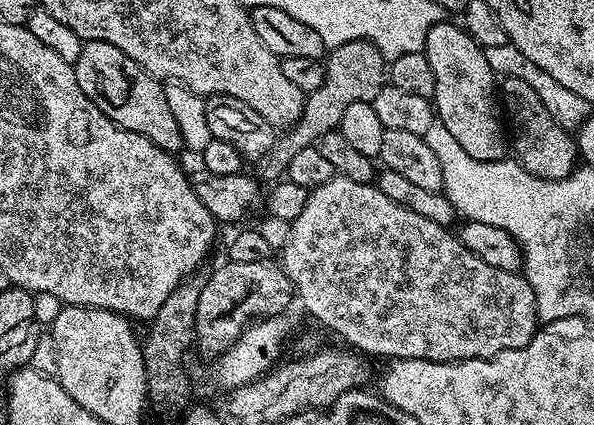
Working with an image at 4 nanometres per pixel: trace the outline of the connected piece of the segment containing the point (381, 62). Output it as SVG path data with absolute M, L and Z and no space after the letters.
M368 41L341 43L325 57L324 82L316 90L308 92L303 102L303 111L290 129L276 136L275 161L283 161L289 167L298 153L305 147L316 144L320 137L338 130L341 115L352 103L373 103L377 95L389 83L389 61L381 50Z

